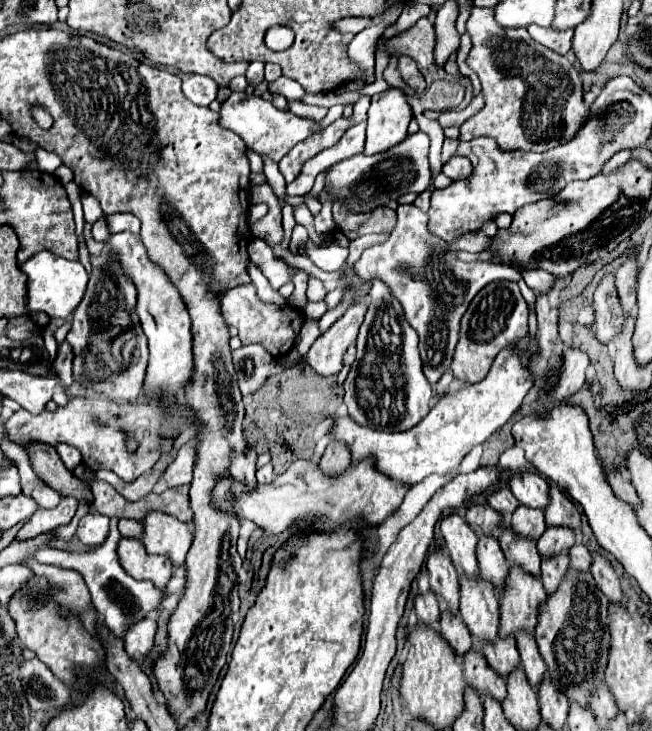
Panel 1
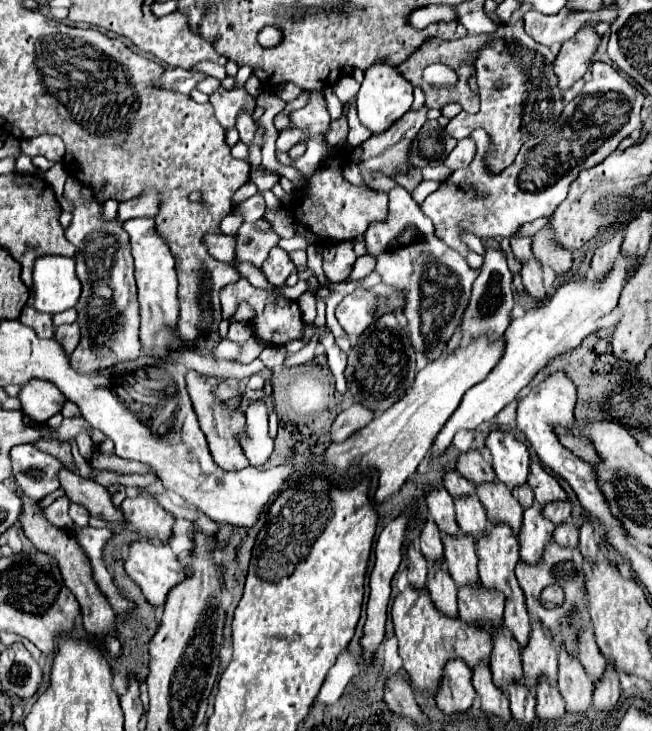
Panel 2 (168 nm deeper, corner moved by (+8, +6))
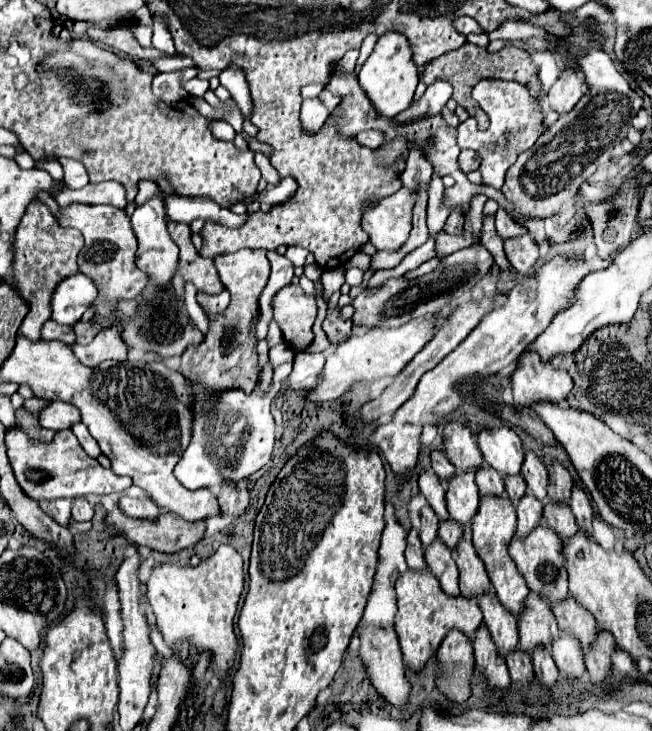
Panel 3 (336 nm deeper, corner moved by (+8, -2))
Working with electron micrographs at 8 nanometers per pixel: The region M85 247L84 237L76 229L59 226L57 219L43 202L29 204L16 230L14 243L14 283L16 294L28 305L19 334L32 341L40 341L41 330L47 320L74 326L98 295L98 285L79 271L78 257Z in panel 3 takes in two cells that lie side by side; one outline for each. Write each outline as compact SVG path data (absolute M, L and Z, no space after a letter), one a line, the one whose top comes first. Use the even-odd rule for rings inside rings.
M43 202L29 204L16 230L14 243L14 283L16 294L28 305L19 334L32 341L40 341L41 330L51 319L51 299L60 281L79 273L78 257L85 247L84 237L76 229L59 226L57 219Z
M80 271L69 276L69 279L60 281L58 288L55 288L51 299L51 319L58 324L73 327L92 307L97 295L98 285L95 285L94 279L88 278Z

